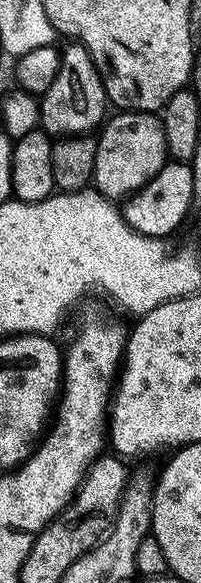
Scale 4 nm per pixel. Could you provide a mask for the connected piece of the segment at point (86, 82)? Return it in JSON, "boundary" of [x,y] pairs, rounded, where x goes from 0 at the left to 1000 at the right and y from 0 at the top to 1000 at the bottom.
{"boundary":[[[338,72],[323,77],[299,91],[284,132],[189,172],[199,184],[194,218],[264,237],[413,233],[493,221],[522,204],[517,142],[498,139],[498,129],[448,93],[403,75]]]}

